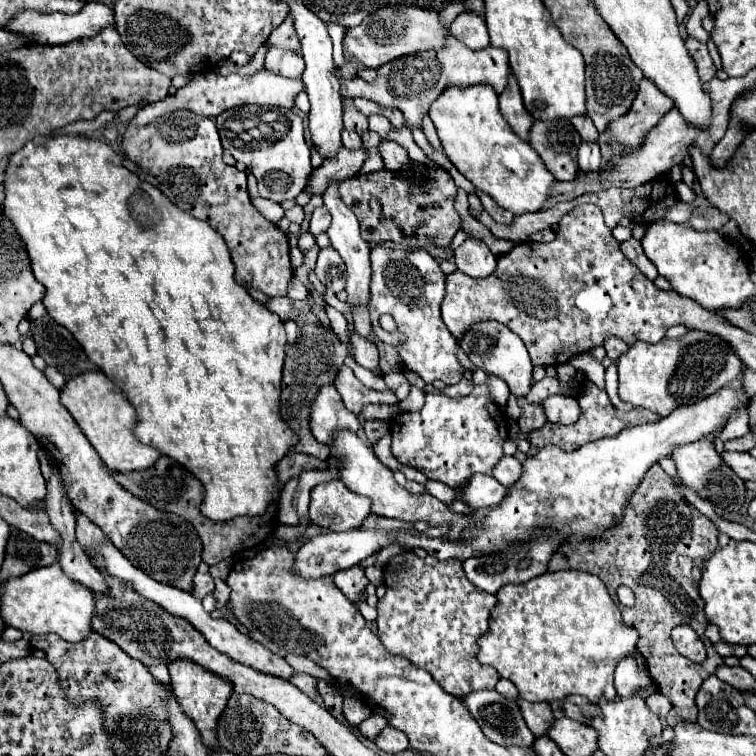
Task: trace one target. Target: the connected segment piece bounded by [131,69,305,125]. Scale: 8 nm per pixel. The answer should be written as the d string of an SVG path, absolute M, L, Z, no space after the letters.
M259 69L253 75L239 75L239 73L231 73L227 77L217 75L217 73L207 73L207 75L195 75L185 87L177 89L175 95L167 95L165 99L157 101L157 103L149 103L145 105L135 117L133 117L133 125L147 125L153 119L175 111L175 109L189 109L195 113L201 113L205 117L217 117L219 113L223 113L225 109L231 107L239 107L239 105L263 105L263 107L281 107L281 109L291 109L295 105L295 97L305 91L305 85L301 79L287 79L281 77L277 73L271 73L267 69Z

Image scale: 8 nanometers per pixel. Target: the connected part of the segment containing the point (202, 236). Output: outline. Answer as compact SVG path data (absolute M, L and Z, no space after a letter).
M55 135L41 137L37 143L27 143L21 151L9 157L9 165L5 169L5 201L3 213L13 223L17 235L25 243L33 277L45 285L47 293L43 297L43 305L47 313L65 329L73 333L79 341L87 357L113 381L117 383L129 401L137 409L137 427L135 437L159 449L163 455L177 459L187 471L197 473L205 487L205 499L201 505L201 513L213 521L227 521L237 515L263 515L267 505L277 497L277 475L273 465L297 443L297 435L281 423L279 415L279 393L281 393L281 369L285 359L285 327L277 319L277 315L269 313L265 305L257 303L249 293L233 279L233 263L229 257L229 249L225 247L223 237L205 221L185 213L181 207L171 203L157 187L141 181L137 175L123 167L123 157L119 157L107 143L81 137L81 135Z

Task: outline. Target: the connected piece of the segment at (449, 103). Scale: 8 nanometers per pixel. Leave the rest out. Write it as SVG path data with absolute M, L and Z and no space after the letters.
M473 85L469 89L449 89L441 93L429 109L441 147L461 175L479 191L487 193L499 207L513 215L537 213L549 201L555 177L549 173L537 151L519 139L499 113L497 93L491 85Z

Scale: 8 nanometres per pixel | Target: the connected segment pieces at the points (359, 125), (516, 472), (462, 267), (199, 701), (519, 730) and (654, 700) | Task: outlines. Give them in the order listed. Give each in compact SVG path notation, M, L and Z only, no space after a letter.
M353 99L343 101L343 123L345 123L345 129L353 129L357 133L367 131L367 117L357 111Z
M503 457L491 473L501 485L511 487L519 477L521 477L521 463L515 457Z
M469 237L459 249L455 249L455 265L465 275L483 279L495 271L497 257L483 241Z
M175 659L171 661L169 665L169 673L171 673L171 689L173 689L173 695L177 697L177 701L181 703L181 709L193 719L193 723L197 725L201 737L203 737L203 743L207 745L209 751L215 751L219 749L219 743L217 743L217 735L215 735L215 729L217 729L217 719L221 715L221 711L225 709L227 705L227 699L229 695L233 693L233 685L229 683L229 679L225 677L217 677L215 673L211 673L209 669L189 661L189 659Z
M473 691L465 695L465 705L481 731L499 745L525 745L531 747L535 737L527 729L515 701L505 699L497 691Z
M655 691L653 695L649 695L645 701L647 701L647 705L651 707L651 711L657 713L661 719L665 719L667 713L671 711L671 701L669 701L663 693L659 693L659 691Z

